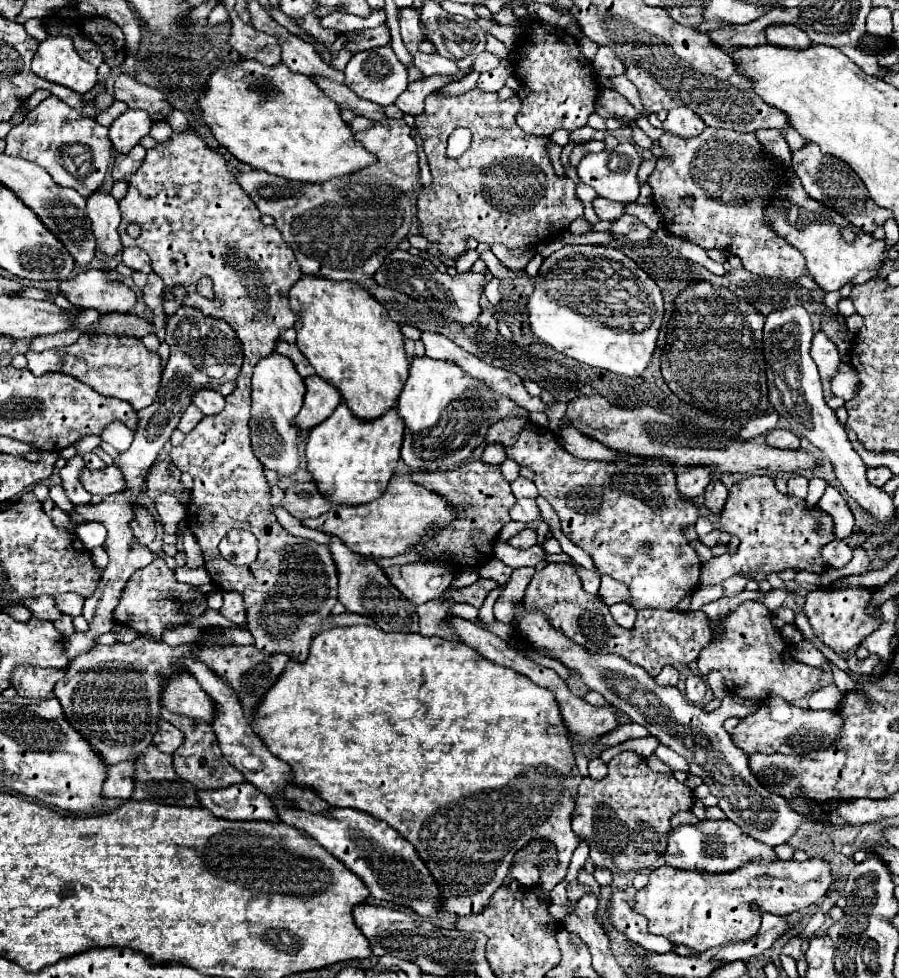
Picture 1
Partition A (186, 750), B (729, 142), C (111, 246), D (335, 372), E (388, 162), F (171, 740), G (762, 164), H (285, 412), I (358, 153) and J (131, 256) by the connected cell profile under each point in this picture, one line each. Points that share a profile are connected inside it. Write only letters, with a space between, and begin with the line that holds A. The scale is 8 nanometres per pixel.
A
B G
C
D
E
F
H
I
J

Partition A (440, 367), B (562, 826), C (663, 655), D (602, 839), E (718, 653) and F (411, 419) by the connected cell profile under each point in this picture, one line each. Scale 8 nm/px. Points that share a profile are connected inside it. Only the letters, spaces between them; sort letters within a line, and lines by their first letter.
A F
B
C
D
E

